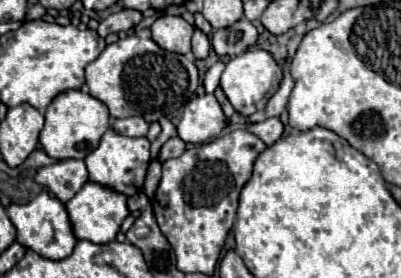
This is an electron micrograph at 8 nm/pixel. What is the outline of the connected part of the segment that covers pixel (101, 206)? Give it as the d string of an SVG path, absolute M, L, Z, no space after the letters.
M87 182L67 204L67 214L73 226L73 234L77 240L89 240L93 244L107 244L113 242L117 232L121 230L123 220L127 218L129 210L127 210L127 198L121 196L119 192L111 192L109 188L101 186L101 184L93 184Z

